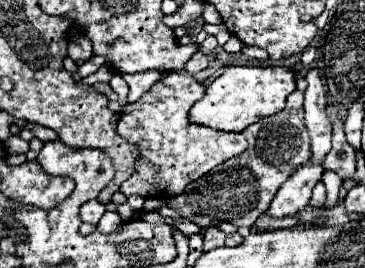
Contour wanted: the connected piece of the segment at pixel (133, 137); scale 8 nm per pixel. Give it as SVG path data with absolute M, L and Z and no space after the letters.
M174 71L166 79L154 83L152 89L136 103L128 103L124 107L118 121L118 135L134 143L140 151L134 175L130 175L130 179L120 187L126 197L140 195L144 199L168 199L180 195L188 183L200 179L222 161L246 149L246 139L242 133L214 131L210 127L190 123L188 111L204 93L206 87L200 81L182 71Z

